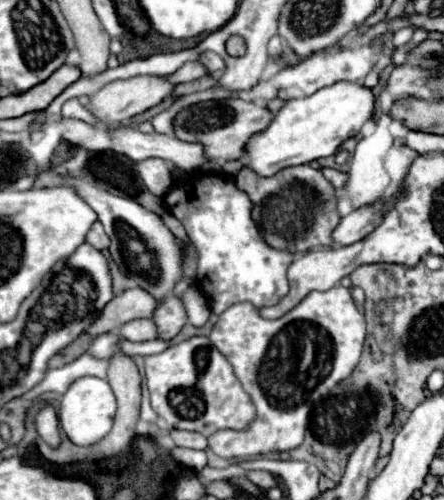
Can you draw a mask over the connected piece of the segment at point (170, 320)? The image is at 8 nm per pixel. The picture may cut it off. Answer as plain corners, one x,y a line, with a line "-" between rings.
165,297
161,305
157,307
153,321
157,323
159,337
169,341
173,339
185,325
187,325
187,313
179,297

